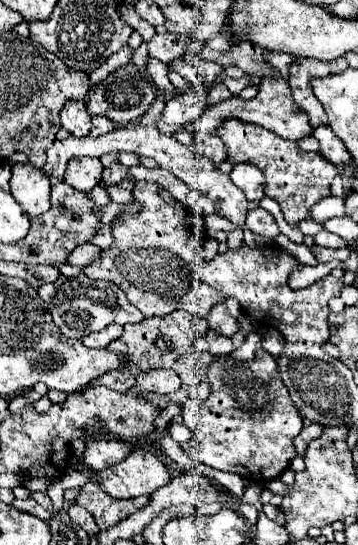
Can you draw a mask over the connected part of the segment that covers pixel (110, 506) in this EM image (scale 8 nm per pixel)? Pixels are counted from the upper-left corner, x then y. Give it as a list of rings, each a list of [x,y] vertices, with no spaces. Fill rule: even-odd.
[[[87,483],[83,485],[81,495],[77,497],[77,501],[81,507],[89,509],[95,517],[95,523],[99,529],[109,529],[113,525],[117,525],[121,519],[125,519],[127,515],[143,509],[145,505],[149,505],[149,497],[135,497],[135,499],[113,499],[109,497],[105,491],[101,491],[101,487],[97,483]]]

